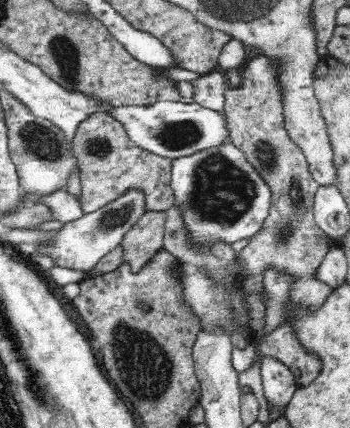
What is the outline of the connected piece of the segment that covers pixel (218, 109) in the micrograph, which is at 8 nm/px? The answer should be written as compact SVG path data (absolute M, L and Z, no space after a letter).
M216 71L193 81L195 85L195 102L215 115L224 115L223 93L227 89L225 73Z

